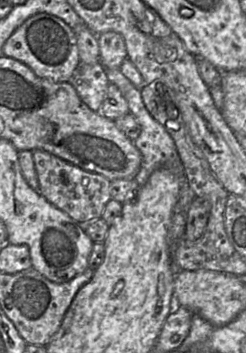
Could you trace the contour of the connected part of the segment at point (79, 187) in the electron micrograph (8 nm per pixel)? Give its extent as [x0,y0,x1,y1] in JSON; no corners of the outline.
[32,150,111,225]

